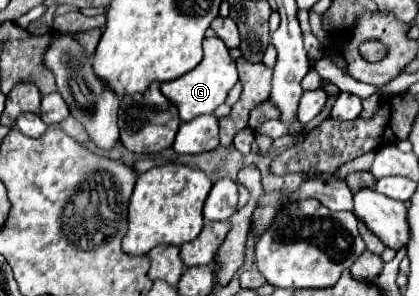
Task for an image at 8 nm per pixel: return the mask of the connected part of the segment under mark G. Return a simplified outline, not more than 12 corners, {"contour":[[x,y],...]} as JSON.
{"contour":[[218,36],[194,70],[164,82],[182,122],[212,114],[238,82]]}

